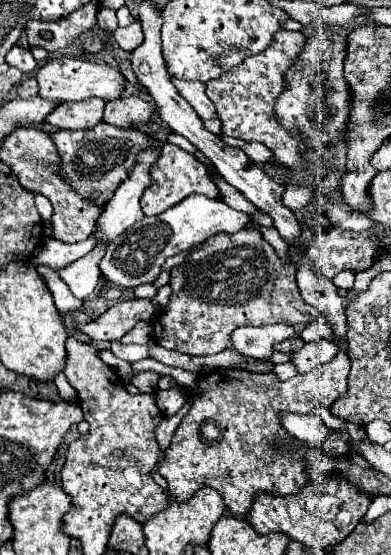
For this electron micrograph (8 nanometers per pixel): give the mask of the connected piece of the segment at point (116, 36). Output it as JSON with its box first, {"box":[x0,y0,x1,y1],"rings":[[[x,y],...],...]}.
{"box":[110,20,142,52],"rings":[[[134,20],[126,28],[116,28],[114,32],[110,32],[110,36],[112,36],[112,40],[116,40],[120,44],[122,50],[130,52],[142,44],[142,24],[138,20]]]}

